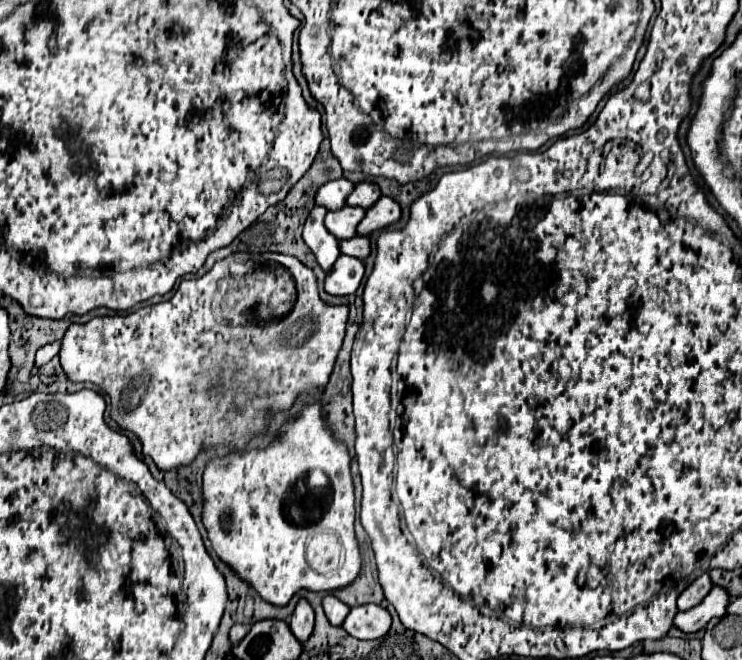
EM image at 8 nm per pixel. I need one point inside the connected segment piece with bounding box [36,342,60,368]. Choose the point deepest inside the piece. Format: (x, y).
(44, 355)

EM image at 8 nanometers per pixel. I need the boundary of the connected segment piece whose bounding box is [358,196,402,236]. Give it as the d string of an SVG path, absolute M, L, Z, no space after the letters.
M382 196L378 200L378 204L374 204L372 208L366 210L364 220L358 224L358 234L368 236L374 230L382 230L386 226L392 226L392 224L400 222L400 218L402 218L400 204L390 196Z

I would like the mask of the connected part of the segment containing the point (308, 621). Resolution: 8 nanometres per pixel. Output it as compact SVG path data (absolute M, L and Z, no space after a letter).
M306 598L298 600L290 618L290 628L300 642L306 642L310 638L310 632L314 628L314 610Z

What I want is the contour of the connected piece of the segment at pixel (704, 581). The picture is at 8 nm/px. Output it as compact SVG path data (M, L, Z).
M702 574L700 578L696 578L678 598L678 608L680 610L690 610L694 608L712 588L712 580L710 580L710 574Z

